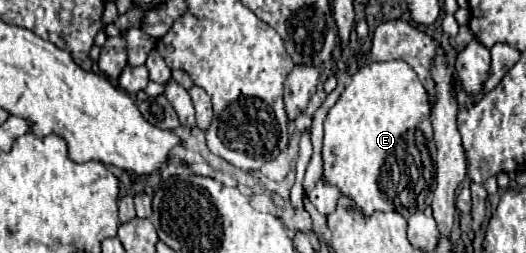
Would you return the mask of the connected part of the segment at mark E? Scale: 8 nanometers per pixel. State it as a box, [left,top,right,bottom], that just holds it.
[325,60,435,218]

